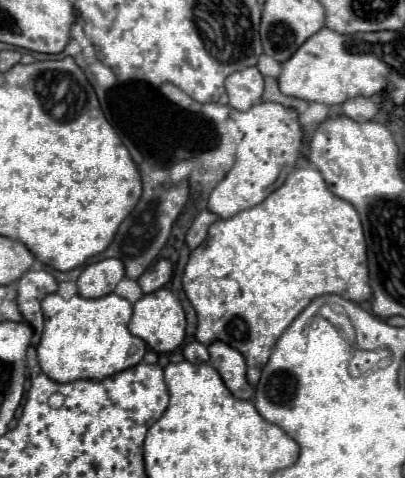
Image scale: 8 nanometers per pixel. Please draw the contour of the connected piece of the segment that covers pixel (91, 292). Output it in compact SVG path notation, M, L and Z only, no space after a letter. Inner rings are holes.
M102 259L90 263L80 273L76 285L82 297L102 297L114 291L118 281L124 277L124 265L118 259Z

